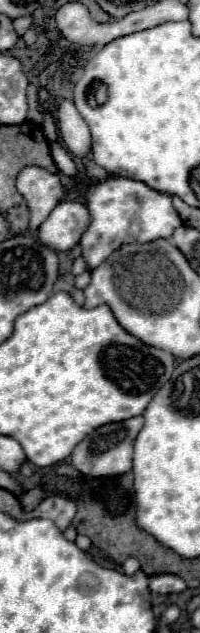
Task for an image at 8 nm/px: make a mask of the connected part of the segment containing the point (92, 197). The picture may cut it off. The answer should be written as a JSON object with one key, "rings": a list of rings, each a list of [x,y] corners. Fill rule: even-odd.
{"rings":[[[111,176],[103,180],[93,180],[85,190],[85,206],[89,210],[91,222],[89,228],[83,232],[79,246],[81,256],[91,272],[119,246],[133,242],[145,244],[157,238],[169,238],[173,230],[183,224],[171,204],[171,196],[155,192],[143,182],[123,176]]]}

